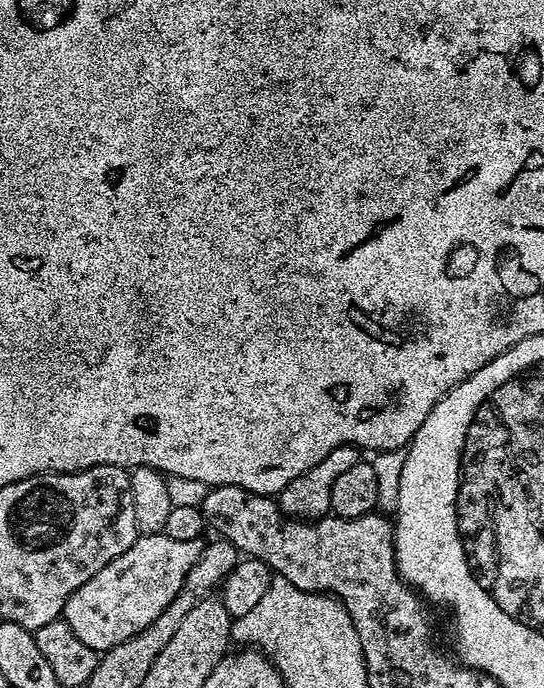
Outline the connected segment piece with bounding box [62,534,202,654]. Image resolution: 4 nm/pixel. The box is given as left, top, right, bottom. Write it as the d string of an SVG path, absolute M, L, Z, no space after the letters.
M163 534L137 535L130 550L102 566L90 582L82 582L82 586L70 594L62 619L78 639L86 642L86 646L98 654L109 652L114 646L146 630L146 626L150 626L150 622L154 622L154 618L174 602L182 590L186 574L190 574L190 566L198 562L201 547L200 540L177 542Z

